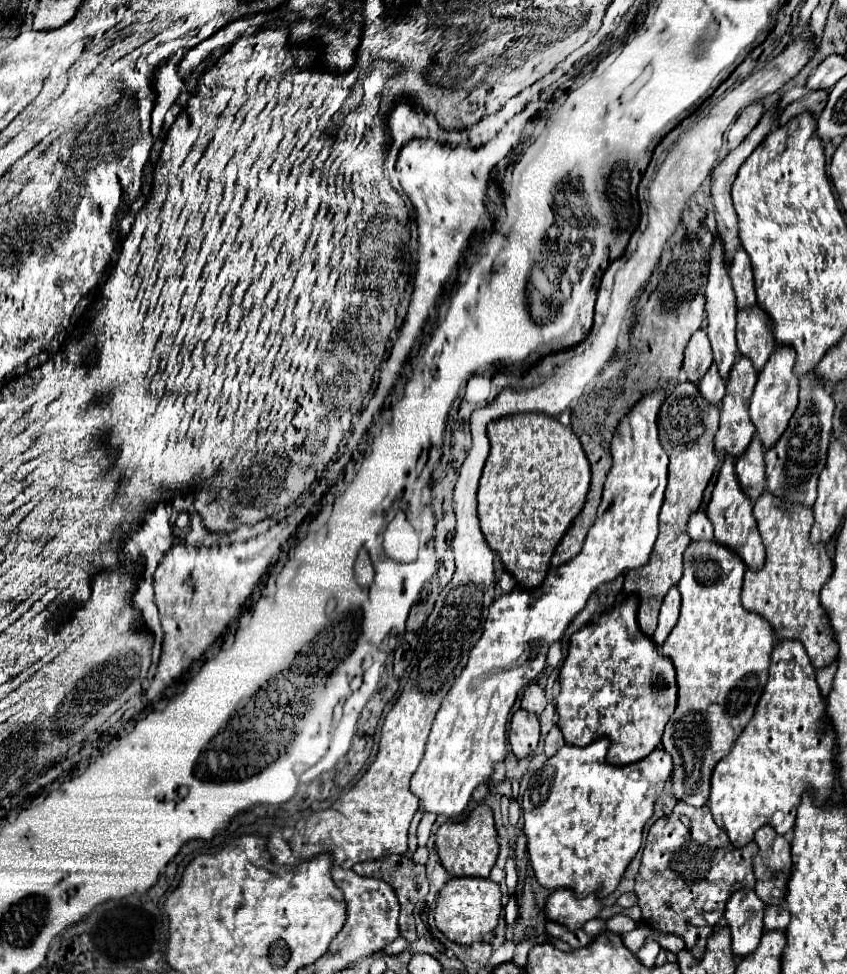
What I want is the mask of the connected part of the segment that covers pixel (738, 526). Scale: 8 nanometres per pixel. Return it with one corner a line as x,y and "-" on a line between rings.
726,457
726,461
720,467
716,487
714,487
710,503
706,507
706,515
708,515
710,523
714,525
714,541
716,543
736,551
740,555
740,559
744,561
746,569
754,569
754,571
762,569
762,565
764,565
764,545
762,545
762,539
760,539
760,533
758,533
758,527
756,527
756,519
752,515
752,503
744,495
744,491
740,489
738,479
734,475
734,459
732,457

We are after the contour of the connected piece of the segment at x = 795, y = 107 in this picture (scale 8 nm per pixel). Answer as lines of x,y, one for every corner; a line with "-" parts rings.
812,91
812,93
804,95
802,99
790,103
790,105
780,113
778,123
784,125
784,123
788,123
794,115
804,113
804,111
812,113
814,117
818,117
818,113
822,113
822,109
824,109
824,105
826,105
826,99
828,99
828,91

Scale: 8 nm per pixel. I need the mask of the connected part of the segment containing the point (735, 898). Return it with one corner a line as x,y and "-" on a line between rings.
754,889
736,891
726,903
724,917
732,935
732,953
736,957
750,955
764,933
764,905

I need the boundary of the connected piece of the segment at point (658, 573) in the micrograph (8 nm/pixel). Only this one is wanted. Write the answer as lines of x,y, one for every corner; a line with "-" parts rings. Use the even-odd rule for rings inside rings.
690,381
678,383
670,397
664,401
658,413
660,443
670,455
668,469
668,487
664,505
660,509
660,535
650,553
650,561
644,567
626,573
624,591
638,597
638,625
648,637
652,637
658,625
658,611
664,599
664,593
678,583
682,577
682,553
690,545
686,523
692,513
698,511
702,503
702,493
716,469
714,453
714,433
718,429
718,407
708,405
698,393
696,385
-
652,599
652,601
650,601

